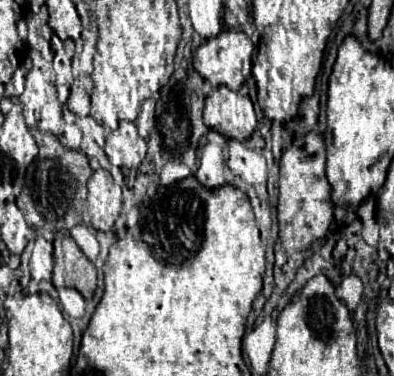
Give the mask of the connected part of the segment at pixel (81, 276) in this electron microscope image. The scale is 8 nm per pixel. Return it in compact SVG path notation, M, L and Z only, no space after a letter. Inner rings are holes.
M70 235L54 239L52 283L56 289L76 289L86 301L90 301L96 291L96 267L86 259Z

